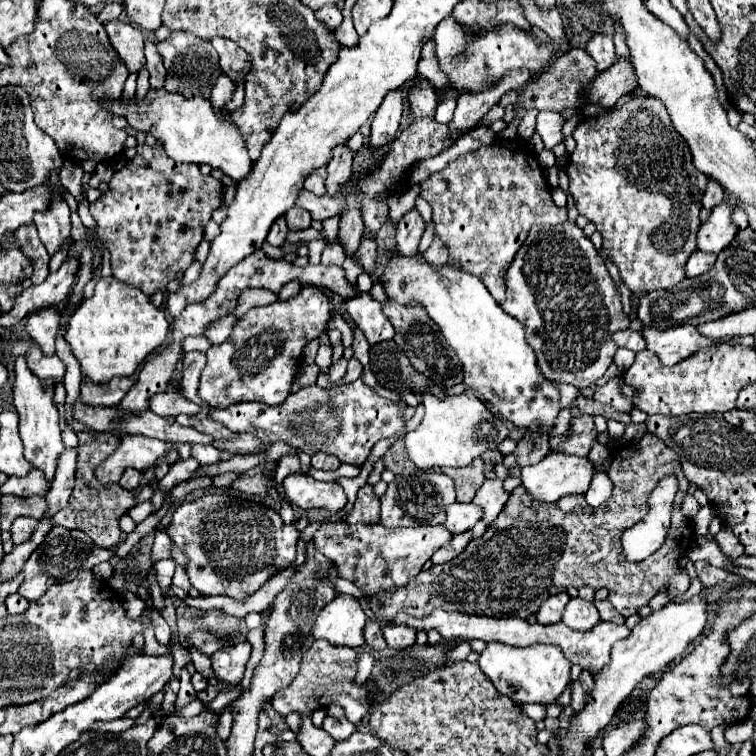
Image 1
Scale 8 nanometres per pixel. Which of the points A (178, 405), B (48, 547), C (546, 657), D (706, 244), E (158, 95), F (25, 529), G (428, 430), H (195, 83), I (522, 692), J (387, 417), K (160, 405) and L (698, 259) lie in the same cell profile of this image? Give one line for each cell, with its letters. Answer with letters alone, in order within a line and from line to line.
A K
B
C I
D
E
F
G
H
J
L

